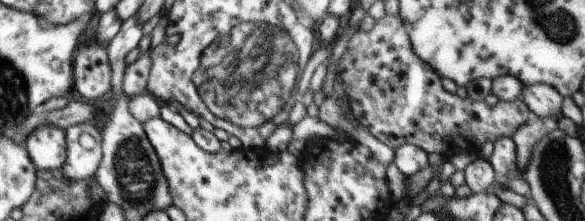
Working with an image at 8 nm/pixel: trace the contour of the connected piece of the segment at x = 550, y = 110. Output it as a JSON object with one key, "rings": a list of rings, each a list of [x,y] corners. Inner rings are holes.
{"rings":[[[535,83],[526,86],[522,97],[532,115],[555,119],[561,116],[561,103],[564,97],[550,85]]]}

